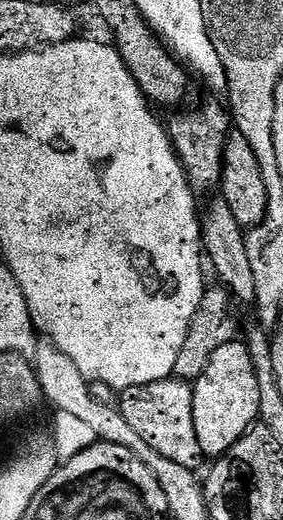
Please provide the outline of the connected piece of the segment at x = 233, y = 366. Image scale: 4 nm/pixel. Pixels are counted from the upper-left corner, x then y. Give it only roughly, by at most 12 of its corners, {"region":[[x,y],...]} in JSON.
{"region":[[248,343],[219,346],[192,385],[202,457],[258,423]]}

